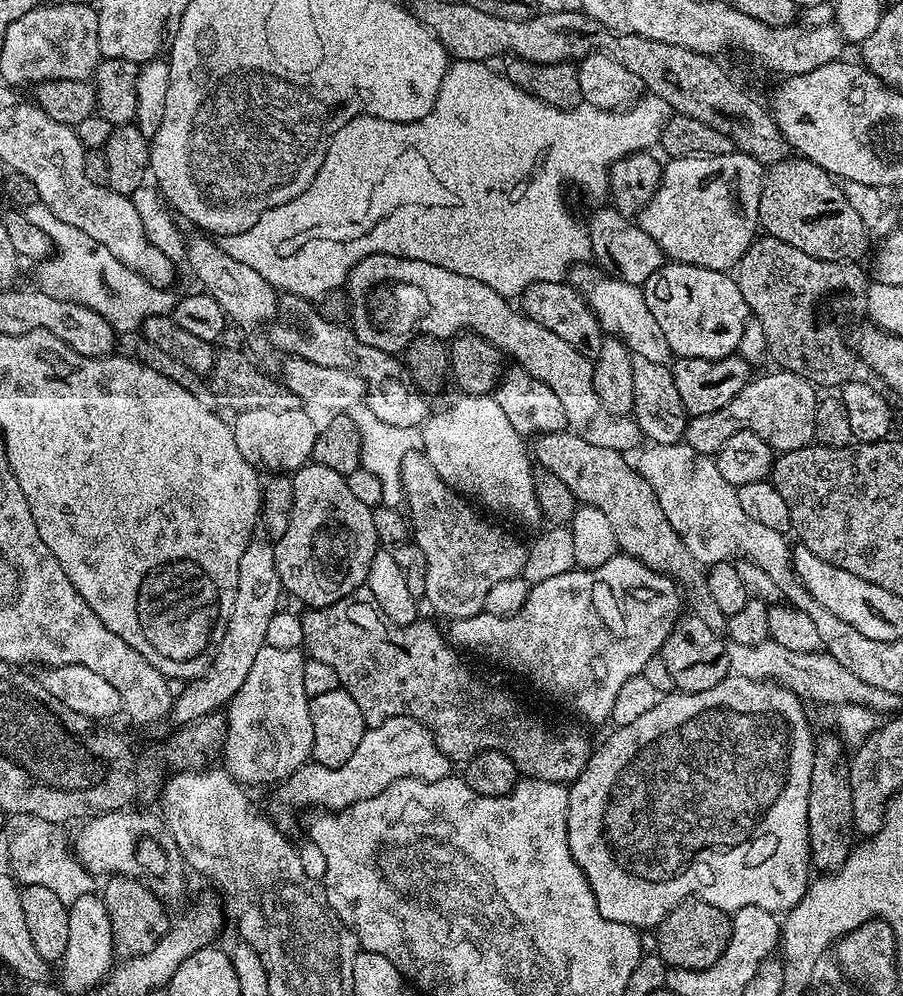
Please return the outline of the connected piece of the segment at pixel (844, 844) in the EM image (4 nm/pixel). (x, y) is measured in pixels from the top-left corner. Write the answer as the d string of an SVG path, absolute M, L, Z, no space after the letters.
M839 735L824 736L815 741L810 766L810 794L806 814L808 815L807 855L813 869L821 873L839 872L854 847L854 825L852 822L852 795L850 794L850 752Z

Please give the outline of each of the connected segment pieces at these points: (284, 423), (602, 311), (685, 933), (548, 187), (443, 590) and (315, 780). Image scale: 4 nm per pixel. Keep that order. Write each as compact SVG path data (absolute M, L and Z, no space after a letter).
M301 407L294 410L259 408L237 413L232 420L232 433L242 458L252 467L268 472L292 472L309 461L318 435L318 424Z
M576 266L571 269L570 283L588 303L605 333L620 337L635 355L647 358L650 362L668 364L673 359L674 353L670 342L666 342L666 334L662 334L658 322L654 322L654 314L650 314L650 306L646 306L643 287L622 282L617 276L599 267L584 267L588 266Z
M689 898L666 914L659 928L655 929L654 936L655 951L664 959L669 969L702 970L714 966L714 962L722 958L732 937L732 917L710 902Z
M453 59L448 69L444 71L440 92L436 95L434 106L420 120L399 124L394 120L379 120L376 116L358 114L357 122L349 124L339 136L336 136L335 144L332 144L328 161L325 161L319 180L316 180L312 189L309 189L308 195L300 197L300 200L296 200L293 204L288 204L288 207L268 213L268 216L264 217L264 220L261 220L252 231L246 230L223 237L219 241L220 249L230 254L230 258L250 266L250 270L258 270L258 274L262 274L264 281L273 288L305 298L319 298L328 292L337 291L347 281L352 267L362 258L373 256L375 252L442 266L454 274L462 274L478 282L486 282L486 286L490 286L505 298L512 298L515 292L516 295L521 293L534 282L564 280L570 266L587 261L584 259L592 256L592 243L588 237L587 227L581 221L579 224L564 205L564 196L560 193L560 176L569 176L570 183L576 183L582 191L589 192L592 196L607 197L609 195L608 169L613 162L623 156L629 156L632 152L652 150L659 145L664 123L668 121L670 115L669 106L666 102L662 102L662 98L644 94L636 103L614 112L595 108L586 103L581 103L579 108L555 108L526 94L518 86L505 80L503 75L496 73L495 76L488 67L487 63L478 60Z
M409 451L401 462L400 485L408 503L411 539L426 556L426 586L423 599L453 621L484 612L486 594L498 582L521 575L528 548L516 536L483 520L469 501L440 477L423 451Z
M408 716L390 718L386 722L369 727L364 733L362 742L358 742L358 750L350 762L342 762L337 768L327 768L315 762L301 765L296 772L290 774L288 779L279 785L280 800L288 808L320 808L316 810L339 810L348 808L351 804L362 802L366 798L374 798L374 794L382 794L396 780L441 780L453 771L453 761L438 750L434 738L417 722Z

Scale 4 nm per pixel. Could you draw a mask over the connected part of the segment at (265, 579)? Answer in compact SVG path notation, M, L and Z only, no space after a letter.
M263 530L252 533L252 540L242 550L242 562L238 562L238 590L230 606L230 614L223 621L222 631L215 641L216 653L208 664L208 669L197 680L192 680L172 701L171 711L176 712L177 725L189 724L212 712L220 712L227 706L242 687L250 666L254 663L258 650L264 647L266 626L270 618L281 607L282 589L278 570L274 566L274 544Z

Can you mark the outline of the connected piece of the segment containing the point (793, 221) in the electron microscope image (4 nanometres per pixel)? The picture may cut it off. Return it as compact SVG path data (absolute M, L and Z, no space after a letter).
M780 160L765 171L758 214L759 227L767 235L819 260L843 264L863 261L863 256L865 259L869 255L870 230L850 206L850 198L846 198L843 187L830 173L809 160Z

